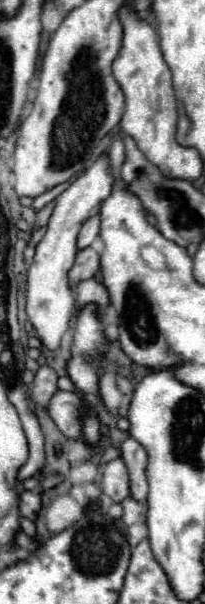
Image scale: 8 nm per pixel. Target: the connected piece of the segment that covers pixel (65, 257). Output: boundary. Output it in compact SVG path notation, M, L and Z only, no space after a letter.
M96 158L86 168L86 172L80 178L76 178L76 182L72 182L70 188L66 188L56 198L56 206L46 224L46 234L36 244L34 262L28 268L28 278L26 278L26 312L42 344L48 350L56 350L60 346L62 334L68 330L68 322L74 314L74 298L68 282L68 270L72 268L72 262L76 258L78 232L88 218L100 212L100 204L110 196L114 180L116 178L112 174L108 160Z

